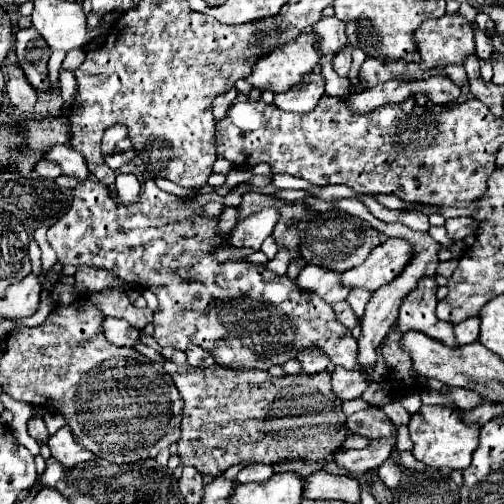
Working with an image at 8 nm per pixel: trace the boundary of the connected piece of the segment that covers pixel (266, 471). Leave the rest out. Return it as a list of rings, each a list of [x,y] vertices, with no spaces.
[[[247,464],[239,472],[239,482],[263,482],[273,476],[273,466],[267,464]]]

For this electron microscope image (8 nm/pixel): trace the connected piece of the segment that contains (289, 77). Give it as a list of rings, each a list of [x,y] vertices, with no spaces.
[[[299,34],[295,42],[287,42],[285,46],[279,46],[263,56],[247,80],[253,88],[285,94],[303,82],[303,78],[313,72],[317,62],[319,52],[315,48],[315,36]]]

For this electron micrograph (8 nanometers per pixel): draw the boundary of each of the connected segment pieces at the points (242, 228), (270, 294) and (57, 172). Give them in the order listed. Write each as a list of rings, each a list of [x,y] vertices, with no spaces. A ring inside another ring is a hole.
[[[267,208],[257,212],[251,218],[245,218],[241,224],[237,224],[229,236],[229,244],[237,248],[251,248],[259,250],[263,240],[273,232],[275,222],[279,220],[279,212],[275,208]]]
[[[145,176],[143,194],[135,204],[129,206],[117,204],[109,196],[105,184],[85,180],[73,190],[73,204],[69,212],[47,230],[47,240],[57,252],[61,264],[115,270],[117,278],[127,278],[131,284],[149,288],[159,298],[159,308],[155,310],[153,318],[153,338],[161,348],[171,346],[175,350],[185,350],[189,344],[197,344],[209,350],[219,366],[269,370],[271,366],[283,366],[287,360],[295,358],[301,348],[317,344],[329,354],[333,364],[347,370],[361,370],[357,362],[357,340],[343,324],[337,322],[333,308],[319,296],[299,290],[295,280],[277,276],[261,264],[245,262],[245,258],[227,262],[211,260],[207,254],[219,246],[215,238],[217,220],[197,218],[199,212],[199,204],[181,204],[177,196],[159,190],[149,176]]]
[[[39,162],[39,164],[35,164],[35,172],[41,176],[41,178],[57,178],[57,176],[61,176],[61,168],[55,164],[55,162]]]

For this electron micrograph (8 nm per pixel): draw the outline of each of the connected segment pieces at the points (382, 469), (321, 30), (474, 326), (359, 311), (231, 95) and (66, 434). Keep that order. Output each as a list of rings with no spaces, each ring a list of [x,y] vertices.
[[[387,460],[379,466],[379,478],[389,490],[395,490],[395,486],[399,486],[401,480],[401,468],[397,466],[395,460]]]
[[[331,16],[331,18],[321,18],[315,26],[313,26],[315,34],[319,36],[319,44],[321,44],[321,52],[323,54],[337,54],[343,46],[347,46],[347,32],[345,32],[345,22]]]
[[[469,318],[467,322],[461,322],[455,326],[455,338],[457,344],[471,344],[479,336],[479,318]]]
[[[351,290],[349,296],[347,296],[347,302],[351,306],[351,310],[355,312],[355,316],[363,316],[363,310],[365,310],[365,304],[367,300],[371,298],[371,292],[369,290]]]
[[[231,88],[229,92],[219,94],[219,96],[215,98],[215,102],[213,102],[213,116],[215,116],[215,120],[217,120],[217,122],[219,122],[219,120],[223,120],[223,118],[227,116],[227,110],[231,108],[231,104],[233,104],[235,96],[237,96],[237,90],[235,90],[235,88]]]
[[[63,426],[59,428],[49,440],[47,440],[47,446],[51,448],[51,456],[61,462],[63,466],[75,466],[79,462],[89,462],[93,458],[91,450],[79,446],[75,442],[75,436],[71,434],[69,426]]]

